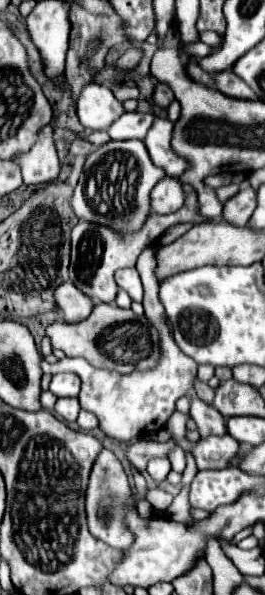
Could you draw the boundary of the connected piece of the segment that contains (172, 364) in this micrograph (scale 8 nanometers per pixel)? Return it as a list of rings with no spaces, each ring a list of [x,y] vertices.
[[[146,248],[142,256],[138,258],[136,270],[140,272],[142,284],[144,284],[144,316],[152,322],[152,326],[158,330],[160,340],[160,358],[154,368],[134,374],[118,374],[112,370],[100,370],[90,366],[82,358],[62,358],[56,363],[49,363],[44,358],[41,361],[41,369],[44,374],[54,375],[60,372],[74,372],[82,378],[82,392],[80,392],[80,406],[100,420],[100,430],[120,442],[130,442],[132,438],[138,438],[142,434],[158,432],[164,428],[170,414],[176,410],[176,400],[186,396],[192,390],[192,382],[196,378],[196,362],[182,354],[182,350],[176,346],[174,338],[170,336],[164,306],[158,298],[158,278],[156,278],[156,258],[152,254],[152,248]]]

